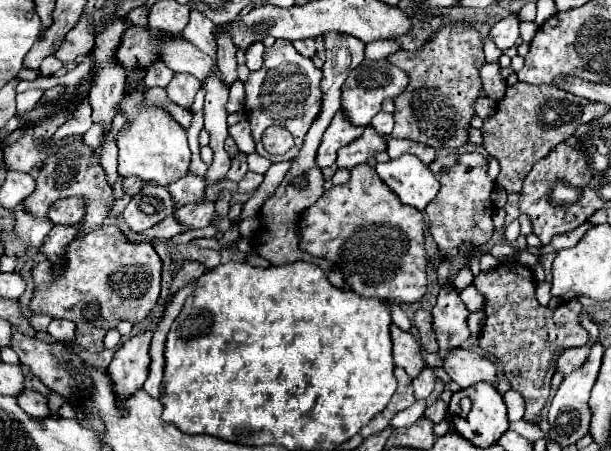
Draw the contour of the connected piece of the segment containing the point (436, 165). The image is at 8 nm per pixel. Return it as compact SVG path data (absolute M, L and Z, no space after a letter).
M470 152L470 154L448 154L442 158L436 158L430 164L430 170L440 182L438 196L428 204L426 214L430 218L430 232L436 240L440 252L444 256L456 254L464 240L472 242L474 246L486 244L494 234L494 222L492 222L492 190L494 180L488 176L488 162L482 154Z

